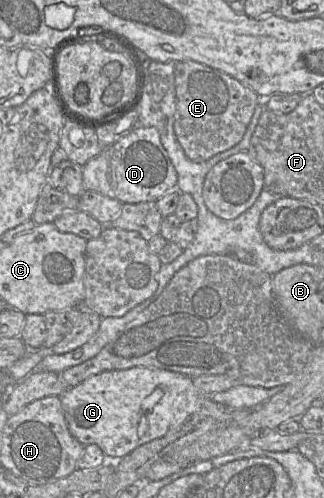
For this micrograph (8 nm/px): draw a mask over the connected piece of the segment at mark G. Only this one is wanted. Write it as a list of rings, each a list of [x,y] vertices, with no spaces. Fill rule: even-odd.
[[[135,366],[123,370],[110,370],[104,371],[99,374],[90,376],[82,383],[69,387],[61,396],[61,404],[64,411],[65,419],[68,424],[68,428],[72,436],[77,439],[84,446],[88,444],[97,444],[107,457],[124,457],[131,453],[137,447],[148,443],[154,439],[160,438],[167,434],[170,430],[178,427],[184,423],[190,416],[199,412],[206,397],[211,397],[212,395],[206,395],[195,387],[192,379],[182,373],[174,372],[170,370],[160,369],[157,367],[144,367]]]

